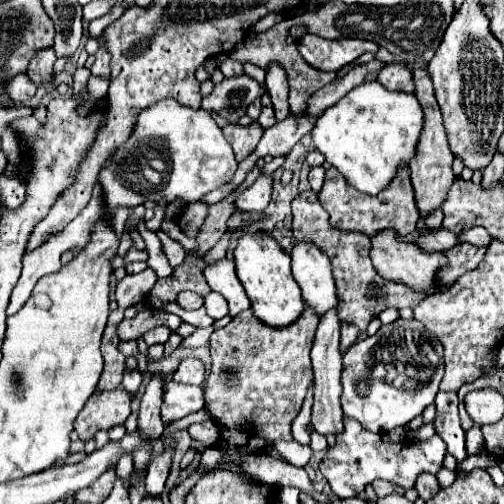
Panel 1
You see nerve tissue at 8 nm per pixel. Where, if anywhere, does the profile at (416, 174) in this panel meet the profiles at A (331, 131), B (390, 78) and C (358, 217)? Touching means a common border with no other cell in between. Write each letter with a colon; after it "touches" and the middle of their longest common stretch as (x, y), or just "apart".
A: touches (422, 128)
B: touches (413, 82)
C: touches (414, 198)

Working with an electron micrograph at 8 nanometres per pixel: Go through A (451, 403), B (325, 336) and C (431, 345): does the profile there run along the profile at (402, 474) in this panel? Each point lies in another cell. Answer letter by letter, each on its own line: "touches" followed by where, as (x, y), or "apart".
A: touches (443, 440)
B: touches (343, 426)
C: touches (365, 426)

